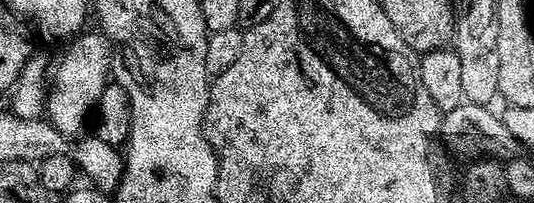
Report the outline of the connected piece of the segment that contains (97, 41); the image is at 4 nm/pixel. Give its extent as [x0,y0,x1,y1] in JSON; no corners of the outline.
[47,30,111,137]

